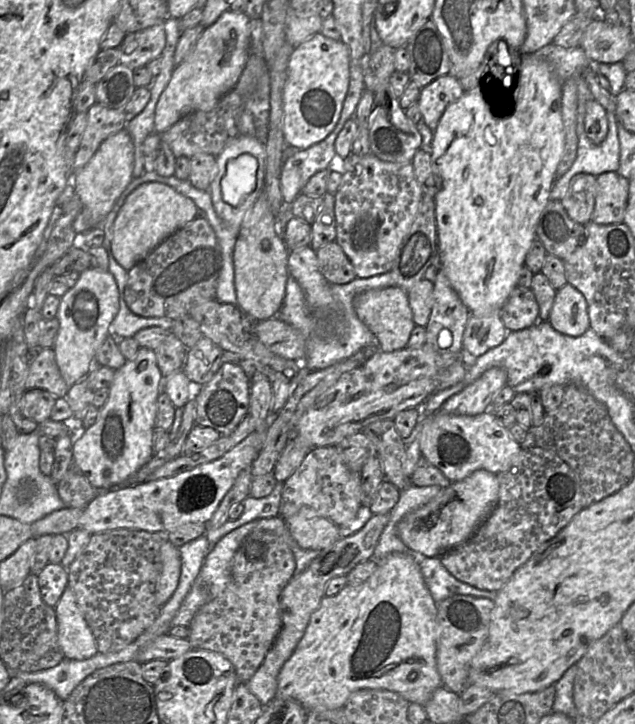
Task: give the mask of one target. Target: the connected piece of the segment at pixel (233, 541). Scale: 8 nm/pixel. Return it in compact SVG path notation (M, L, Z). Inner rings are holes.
M276 516L268 519L258 519L249 522L247 524L244 524L234 529L233 531L229 532L228 534L224 535L217 542L214 548L209 551L209 553L205 557L205 560L202 564L202 567L197 577L195 578L192 584L189 593L187 594L180 608L178 609L177 613L171 620L171 627L184 626L188 628L192 618L194 617L196 612L201 608L201 606L212 601L225 590L225 588L227 587L231 579L234 555L238 550L242 540L250 533L258 530L271 532L281 537L285 541L285 543L289 546L289 548L292 550L294 555L294 559L296 563L294 575L300 574L305 569L307 569L308 566L311 564L311 562L318 556L319 551L311 550L311 549L302 549L298 545L296 540L291 535L287 525L285 524L284 519L282 519L280 516Z

